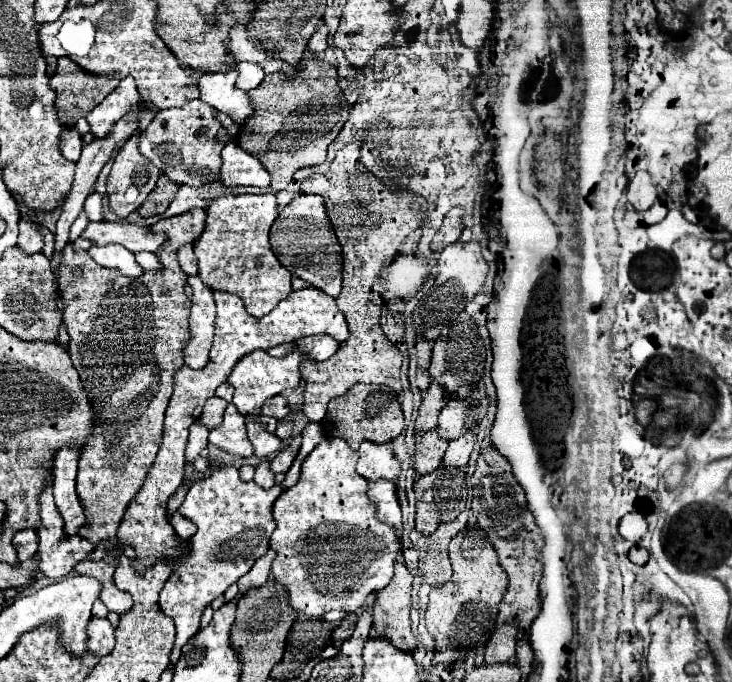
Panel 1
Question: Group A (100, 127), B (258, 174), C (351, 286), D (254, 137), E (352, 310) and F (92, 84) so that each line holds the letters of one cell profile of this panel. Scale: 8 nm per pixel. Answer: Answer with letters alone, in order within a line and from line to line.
A
B
C E
D
F

